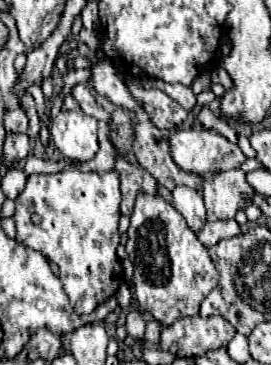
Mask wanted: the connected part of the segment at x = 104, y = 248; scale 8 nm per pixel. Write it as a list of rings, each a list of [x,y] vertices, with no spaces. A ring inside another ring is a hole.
[[[76,164],[56,174],[30,174],[26,188],[16,198],[16,240],[42,252],[58,264],[64,292],[76,314],[90,314],[124,284],[122,262],[116,256],[120,244],[120,176],[116,170],[82,172]]]

